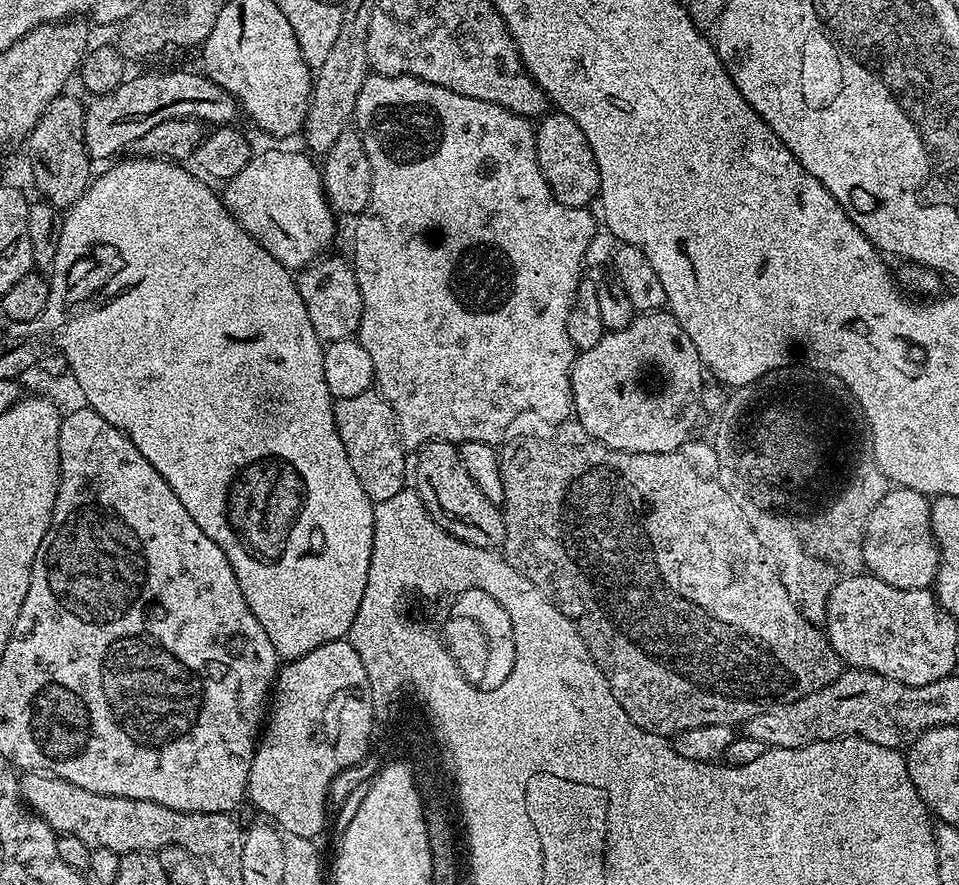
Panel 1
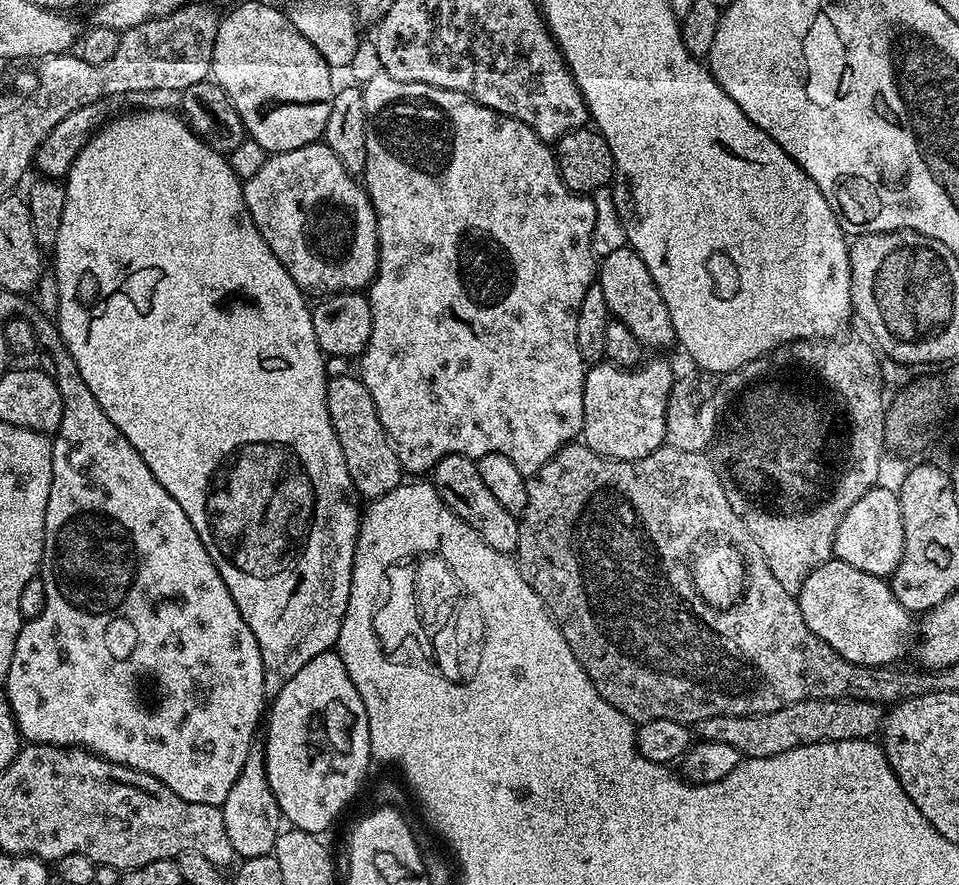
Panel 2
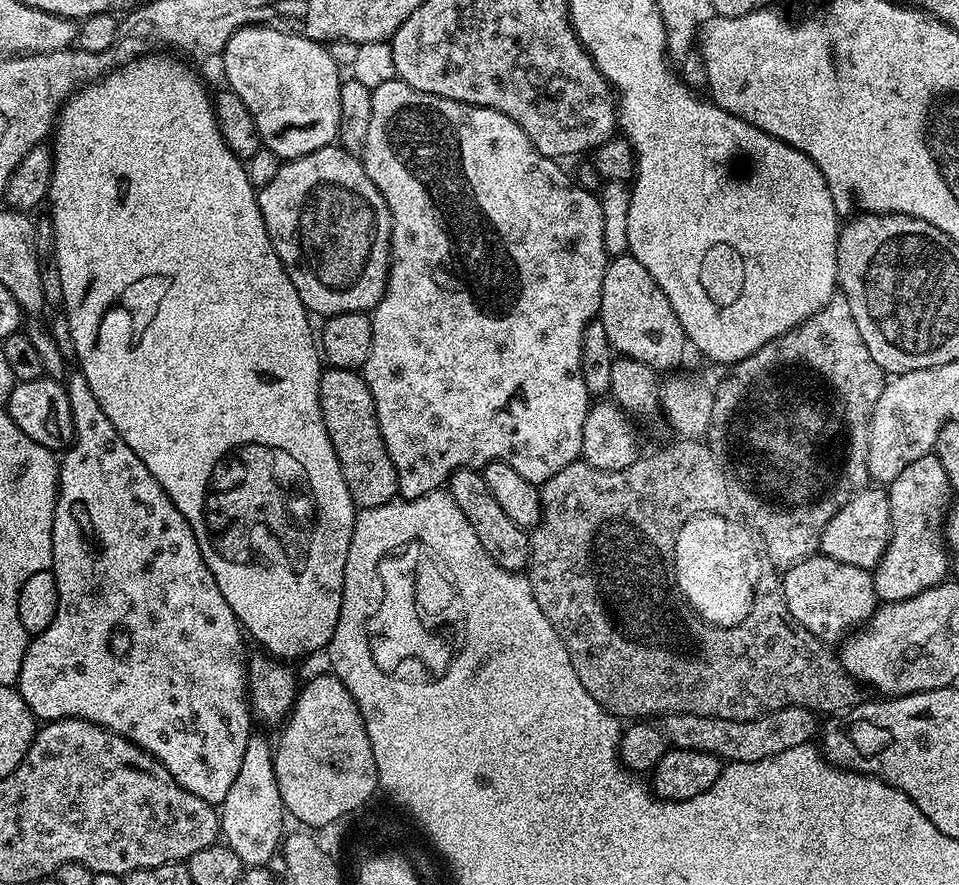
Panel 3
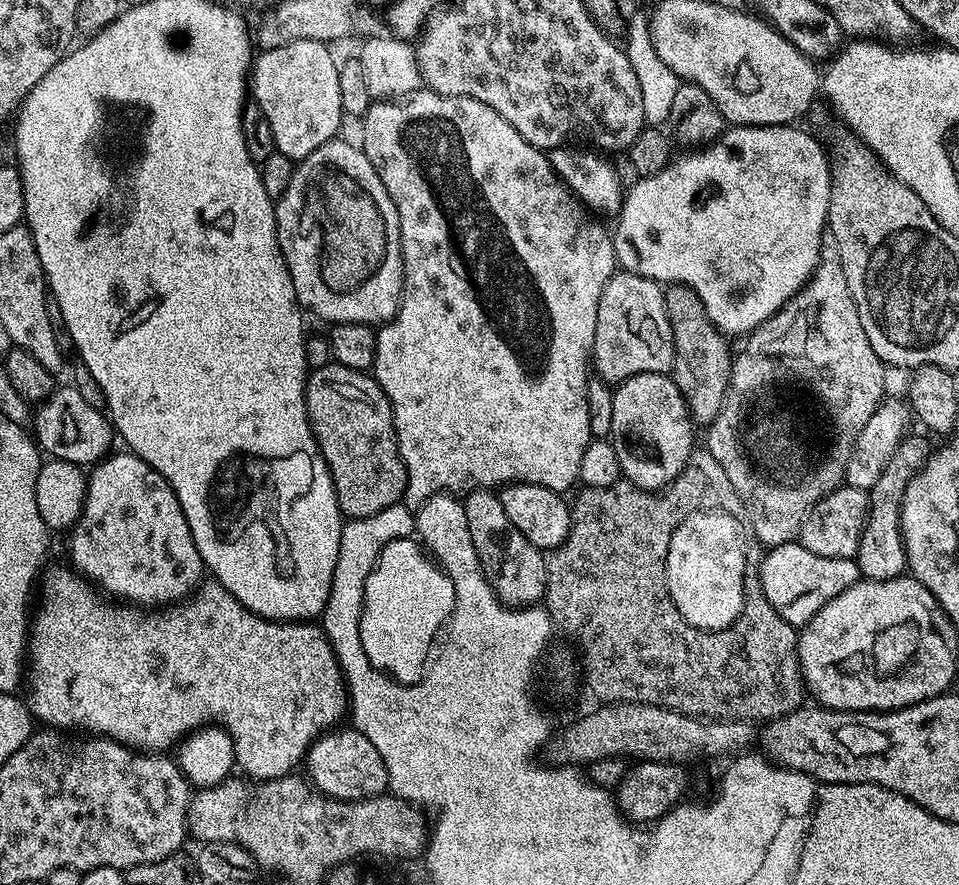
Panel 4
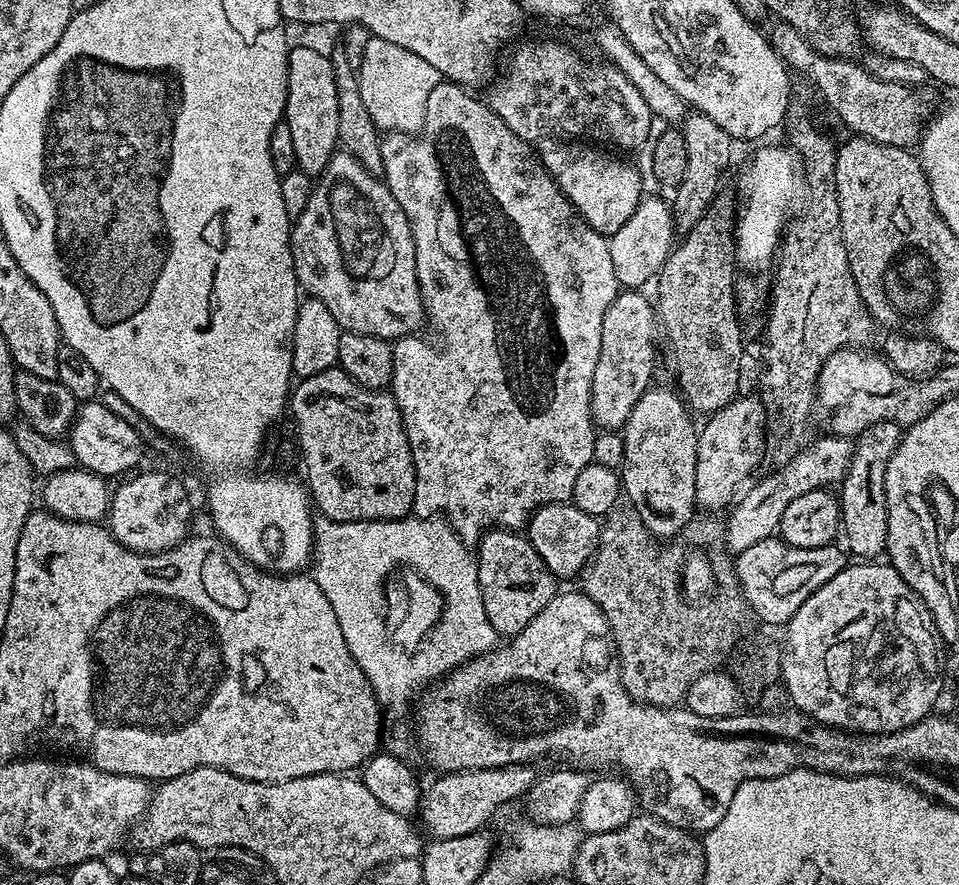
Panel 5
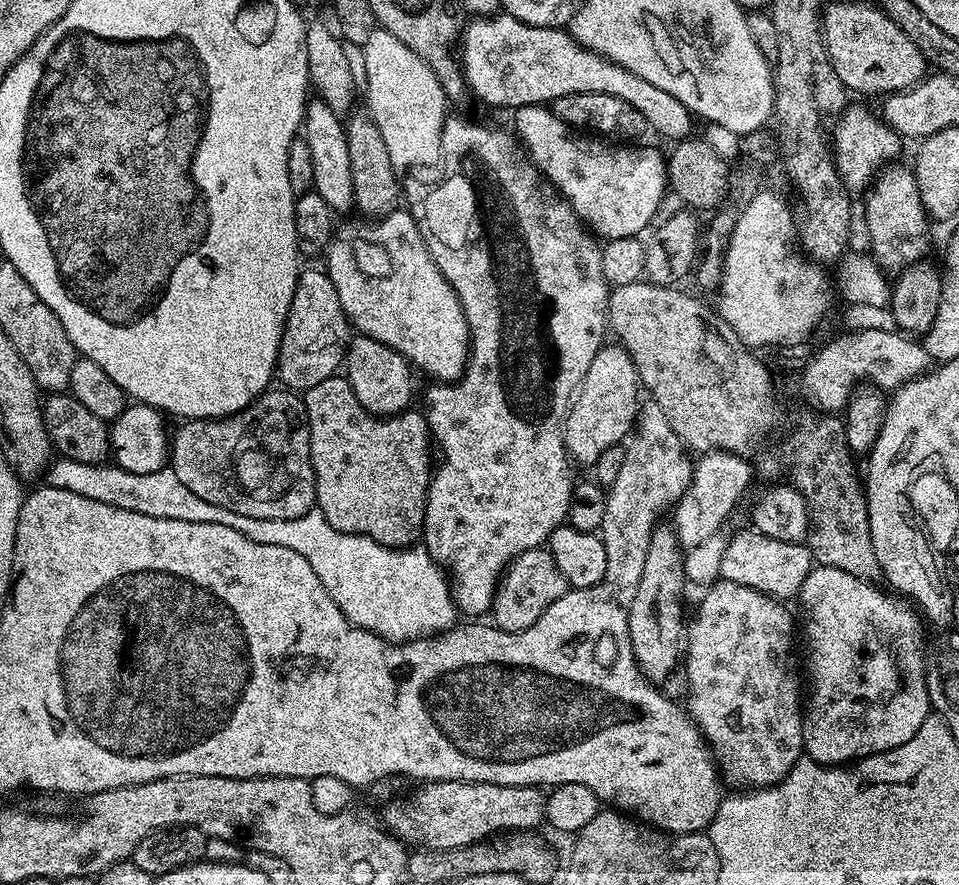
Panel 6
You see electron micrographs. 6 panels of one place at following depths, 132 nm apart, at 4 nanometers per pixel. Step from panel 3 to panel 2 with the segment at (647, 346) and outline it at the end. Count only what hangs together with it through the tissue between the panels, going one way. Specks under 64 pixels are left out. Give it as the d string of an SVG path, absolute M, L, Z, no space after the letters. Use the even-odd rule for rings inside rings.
M627 246L616 248L605 260L598 264L598 283L602 286L602 294L606 294L608 311L619 323L626 325L630 334L638 338L645 349L668 348L676 340L676 331L670 322L670 310L658 294L658 286L654 278L650 278L650 270L646 270L646 262L638 258L634 249Z

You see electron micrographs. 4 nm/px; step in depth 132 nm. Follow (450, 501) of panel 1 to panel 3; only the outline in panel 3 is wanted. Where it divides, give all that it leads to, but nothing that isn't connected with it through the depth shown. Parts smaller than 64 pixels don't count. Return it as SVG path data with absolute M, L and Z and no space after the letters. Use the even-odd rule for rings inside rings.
M459 468L452 473L446 490L458 502L458 510L466 514L470 526L474 526L474 534L478 534L478 542L482 542L482 550L498 562L506 571L513 574L520 574L529 567L532 555L532 541L529 533L525 529L517 526L505 512L502 506L498 506L498 501L494 499L494 494L490 494L486 486L483 475L475 468ZM524 568L524 569L523 569Z

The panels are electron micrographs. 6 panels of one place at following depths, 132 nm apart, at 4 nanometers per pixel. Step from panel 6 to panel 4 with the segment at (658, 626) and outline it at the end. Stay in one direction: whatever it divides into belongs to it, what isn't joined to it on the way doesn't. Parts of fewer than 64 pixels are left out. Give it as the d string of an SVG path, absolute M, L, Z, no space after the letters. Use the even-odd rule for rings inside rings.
M647 372L634 374L615 385L612 397L614 426L610 442L618 454L623 477L640 489L663 491L682 474L694 450L694 420L683 395L671 375Z

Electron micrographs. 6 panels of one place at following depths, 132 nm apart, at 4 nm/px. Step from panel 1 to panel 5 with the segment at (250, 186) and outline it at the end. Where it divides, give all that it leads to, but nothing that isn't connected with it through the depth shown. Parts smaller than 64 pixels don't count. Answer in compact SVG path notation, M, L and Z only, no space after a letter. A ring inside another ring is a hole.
M338 150L330 158L326 170L322 170L320 175L315 177L312 193L306 202L306 210L298 214L292 221L292 257L294 258L294 270L296 271L297 285L309 297L316 297L326 304L330 313L340 324L341 329L346 332L357 332L358 334L370 334L380 336L389 342L395 341L401 336L406 336L417 331L420 323L425 323L426 313L424 305L420 303L420 287L416 277L416 259L414 258L414 238L408 225L406 214L398 202L394 202L394 194L390 194L388 185L384 183L379 175L370 173L360 164L358 158L352 156L345 150Z

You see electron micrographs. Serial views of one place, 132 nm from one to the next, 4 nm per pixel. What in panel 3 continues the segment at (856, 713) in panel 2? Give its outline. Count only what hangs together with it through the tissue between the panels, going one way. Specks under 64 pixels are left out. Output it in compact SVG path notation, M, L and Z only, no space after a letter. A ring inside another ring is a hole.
M783 708L767 712L757 720L727 720L685 712L673 712L665 715L663 720L662 731L671 747L714 754L721 761L734 764L758 762L762 758L782 754L782 750L794 750L794 746L809 743L818 732L817 717L808 708Z

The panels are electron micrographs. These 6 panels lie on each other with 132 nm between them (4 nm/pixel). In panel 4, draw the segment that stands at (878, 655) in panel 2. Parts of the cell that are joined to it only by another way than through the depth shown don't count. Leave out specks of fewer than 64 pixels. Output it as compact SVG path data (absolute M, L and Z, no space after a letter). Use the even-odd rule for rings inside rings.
M798 542L772 548L759 562L758 578L762 582L764 597L793 626L808 624L818 614L818 610L826 606L826 602L830 602L838 594L842 594L842 590L861 579L855 559L822 558L818 554L810 554L810 550L806 550Z

